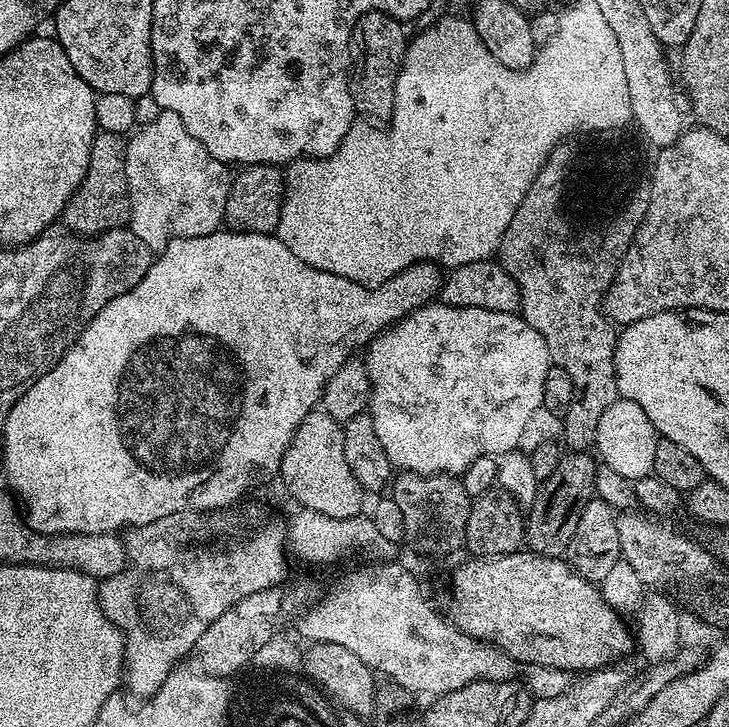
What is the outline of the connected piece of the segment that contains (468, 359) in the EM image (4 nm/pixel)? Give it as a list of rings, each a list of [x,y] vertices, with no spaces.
[[[433,302],[414,310],[404,320],[393,324],[391,328],[385,328],[373,338],[367,345],[366,363],[370,374],[370,386],[372,387],[372,399],[370,401],[370,415],[374,422],[374,430],[382,441],[382,450],[386,450],[386,458],[390,458],[393,469],[400,472],[417,472],[423,476],[433,476],[435,472],[447,472],[449,474],[462,474],[474,462],[474,458],[483,456],[495,456],[497,458],[506,452],[511,452],[516,444],[524,436],[528,423],[536,416],[536,411],[541,411],[544,399],[542,398],[542,386],[546,386],[546,374],[550,367],[548,359],[548,347],[534,330],[525,322],[523,316],[516,312],[499,312],[498,310],[482,310],[470,306],[450,306]]]

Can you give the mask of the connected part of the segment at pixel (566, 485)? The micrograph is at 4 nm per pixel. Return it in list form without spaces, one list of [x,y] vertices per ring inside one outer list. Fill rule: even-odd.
[[[568,452],[561,455],[557,469],[541,483],[535,502],[529,505],[524,525],[525,547],[539,556],[559,559],[567,551],[574,536],[578,518],[586,502],[595,495],[594,474],[598,462],[591,453]]]

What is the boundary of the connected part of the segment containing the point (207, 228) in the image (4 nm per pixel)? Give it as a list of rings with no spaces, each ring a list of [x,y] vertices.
[[[162,110],[150,126],[139,126],[131,133],[126,150],[126,182],[132,203],[130,230],[146,242],[153,254],[163,252],[171,240],[205,236],[224,224],[229,165],[214,158],[182,126],[178,114]]]

